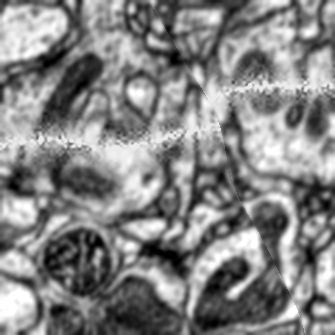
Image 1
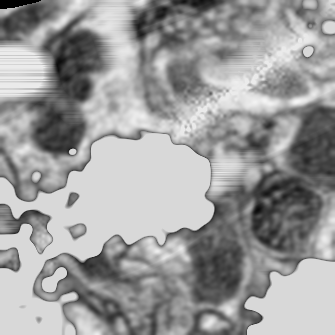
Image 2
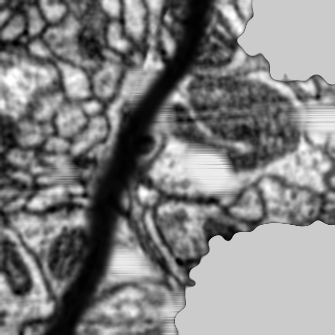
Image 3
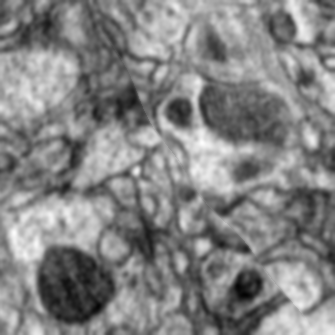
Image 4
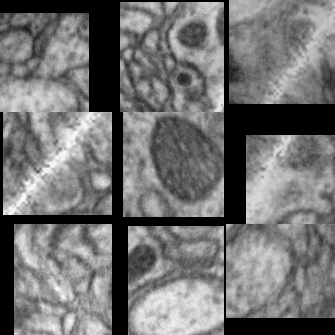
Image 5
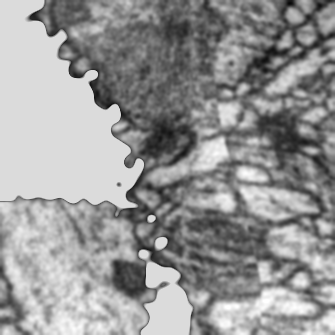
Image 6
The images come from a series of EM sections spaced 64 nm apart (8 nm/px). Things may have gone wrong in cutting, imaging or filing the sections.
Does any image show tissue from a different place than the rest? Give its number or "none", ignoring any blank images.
6

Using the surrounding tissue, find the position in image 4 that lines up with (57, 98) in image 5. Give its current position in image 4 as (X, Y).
(94, 208)

